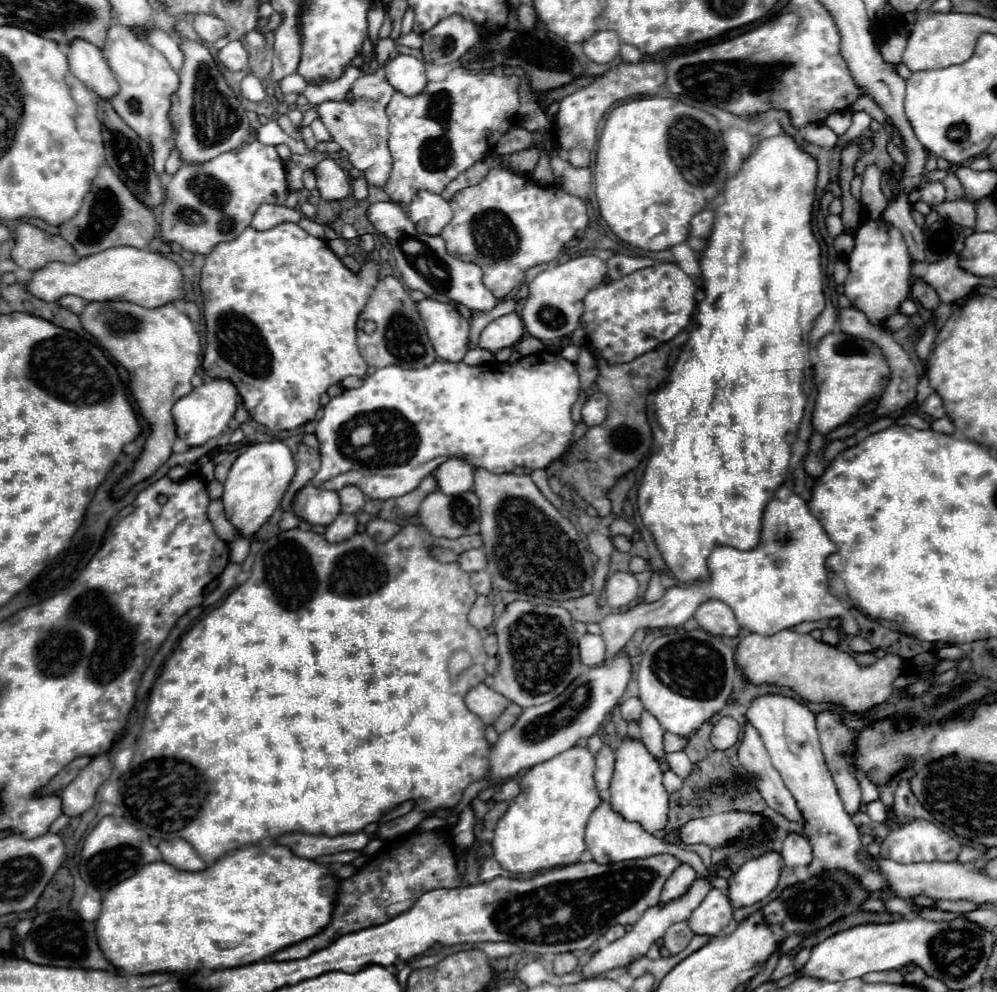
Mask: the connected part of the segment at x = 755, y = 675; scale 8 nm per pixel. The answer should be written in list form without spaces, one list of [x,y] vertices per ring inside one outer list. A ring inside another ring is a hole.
[[[781,630],[773,636],[759,636],[759,634],[745,636],[737,644],[735,662],[741,666],[743,674],[753,684],[767,682],[767,684],[789,686],[807,702],[835,702],[857,714],[865,712],[869,706],[885,702],[891,696],[895,678],[901,676],[901,672],[903,672],[903,658],[899,658],[899,656],[885,656],[885,658],[873,662],[871,666],[861,666],[861,664],[857,664],[857,660],[851,654],[841,652],[835,646],[829,646],[825,642],[819,642],[811,634],[797,634],[795,630]]]

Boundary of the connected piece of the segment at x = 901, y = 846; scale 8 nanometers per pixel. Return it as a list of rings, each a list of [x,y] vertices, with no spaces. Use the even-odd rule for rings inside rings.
[[[889,816],[887,824],[891,824],[891,834],[883,840],[881,844],[881,858],[891,858],[895,862],[901,864],[913,864],[913,862],[933,862],[933,860],[941,860],[941,862],[951,862],[957,858],[957,854],[961,852],[962,843],[958,838],[949,834],[949,831],[927,820],[913,820],[905,826],[897,826],[893,824],[893,818]]]

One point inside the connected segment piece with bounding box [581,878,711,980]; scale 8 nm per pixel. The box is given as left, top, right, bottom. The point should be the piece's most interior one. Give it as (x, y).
(618, 954)

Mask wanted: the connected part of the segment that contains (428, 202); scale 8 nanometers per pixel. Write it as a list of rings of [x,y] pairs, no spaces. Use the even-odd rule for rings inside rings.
[[[421,190],[409,204],[409,218],[415,222],[421,234],[439,234],[451,222],[449,202],[433,192]]]

